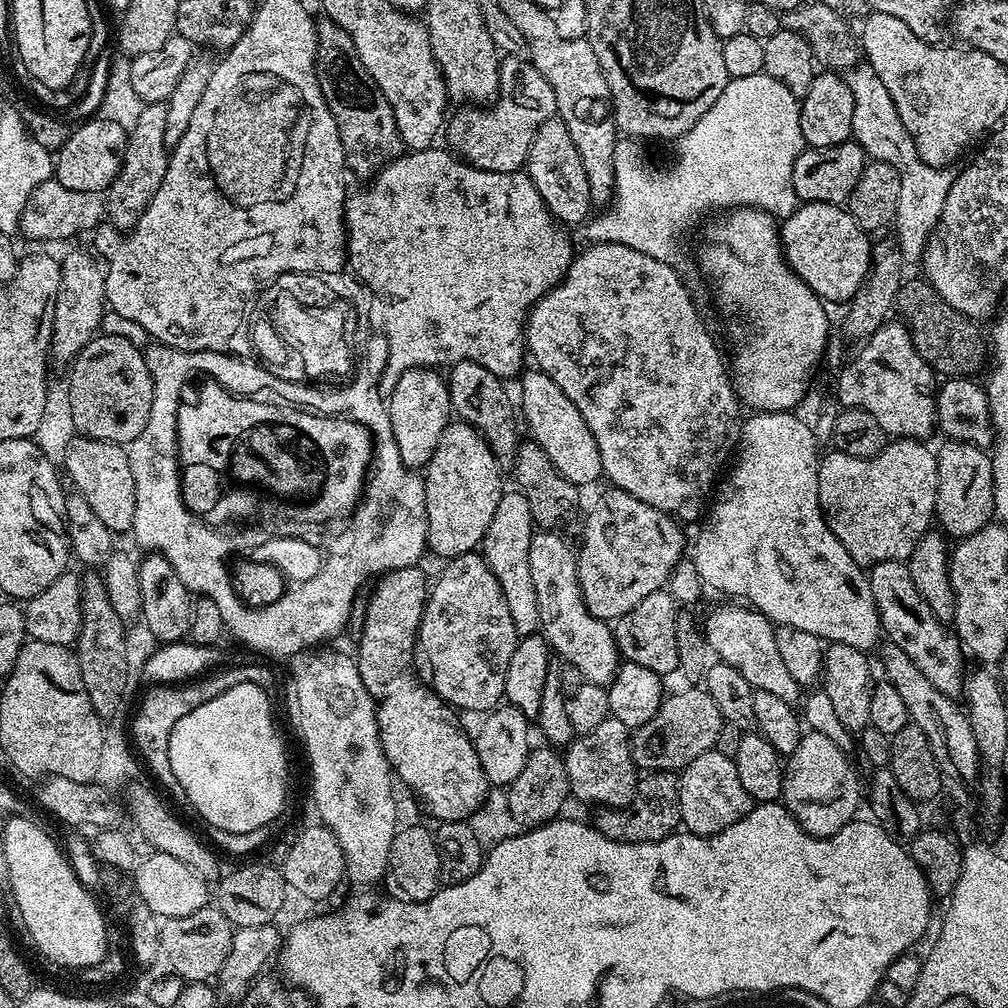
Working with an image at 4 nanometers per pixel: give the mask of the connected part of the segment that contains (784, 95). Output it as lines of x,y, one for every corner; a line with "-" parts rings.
765,71
758,74
750,74
750,78
729,79
726,90
722,90
722,94
718,94
718,102
714,102
714,106
710,106
710,110
705,116
698,118
698,122
694,122
694,126
690,126
690,130
675,145
675,148
677,147
676,161
665,172
652,172
651,166
644,161
644,156
640,153
640,148
636,144
639,143
620,142
616,145
616,153
614,154
616,192
612,195
610,207
605,211
609,212
605,216
598,217
597,220
592,218
587,221
586,229
588,228
589,237
587,239
589,241
625,244
634,250
642,250
642,254
650,254
650,258
658,258
658,262
680,266
680,263
684,260
684,248
680,245
684,240
684,232
690,231
695,226
696,219
699,216
705,215
704,217
707,217
717,210
727,210
743,206
746,208
761,208
774,218
783,218
790,215
791,212
795,212
798,207
798,199
794,192
794,185
791,182
791,175
793,173
795,159
806,148
804,139
802,138
802,126
800,125
800,100
794,94
790,94
790,90
786,90
786,86
782,86
782,82
770,78

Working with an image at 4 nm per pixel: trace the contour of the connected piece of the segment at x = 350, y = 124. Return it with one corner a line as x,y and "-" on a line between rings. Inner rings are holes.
327,18
316,25
316,77
342,138
347,171
351,175
353,172
356,176
375,177
381,168
401,156
405,146
394,122
394,110
386,102
386,94
370,78
366,66
362,66
350,34

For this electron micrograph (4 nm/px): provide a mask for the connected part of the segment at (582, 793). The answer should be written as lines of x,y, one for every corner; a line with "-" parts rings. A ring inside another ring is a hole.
609,716
598,722
585,736
576,736
563,753
566,774
570,778
571,795
601,809
626,808
636,793
638,769
632,757
630,730

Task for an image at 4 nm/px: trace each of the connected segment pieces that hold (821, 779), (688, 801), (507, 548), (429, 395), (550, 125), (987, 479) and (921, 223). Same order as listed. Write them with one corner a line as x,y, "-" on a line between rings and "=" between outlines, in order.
808,730
787,757
782,803
811,836
833,836
842,826
857,819
856,811
862,808
862,780
860,784
848,755
845,749
834,746
826,734
=
715,750
698,754
679,773
680,777
680,823
695,836
716,836
722,830
734,826
738,818
754,807
750,794
746,794
738,779
738,766
733,757
=
519,490
505,491
498,502
498,510
494,510
490,526
486,526
482,555
494,578
498,578
498,586
502,586
506,606
510,606
510,618
514,618
517,637
535,636
541,631
538,594
534,591
534,574
530,574
530,542
533,535
530,502
=
411,368
398,378
394,394
386,401
393,426
394,439
398,442
401,462
413,470
423,469
434,454
442,434
447,430
454,413
448,381
434,368
=
552,116
538,126
538,134
534,134
534,142
530,142
526,171
538,194
542,194
542,202
546,202
553,220
569,226
583,225
589,219
588,211
594,208
590,198
590,182
582,167
582,158
578,158
578,146
574,146
570,130
566,130
566,122
562,122
559,116
=
945,439
943,443
936,452
938,494
934,520
937,525
941,524
939,527
949,537
963,538
974,534
974,530
982,530
982,526
993,523
996,503
992,458
985,449
970,442
=
860,62
847,69
846,79
850,94
854,94
851,139
861,145
865,157
892,164
894,170
900,172
902,190
898,194
898,210
894,221
895,239
905,261
919,261
923,257
928,237
940,222
942,206
954,179
953,173
948,168
935,168
920,160
906,126
902,126
902,118
898,118
898,110
894,106
894,98
890,98
890,90
886,90
882,78
874,74
868,63

